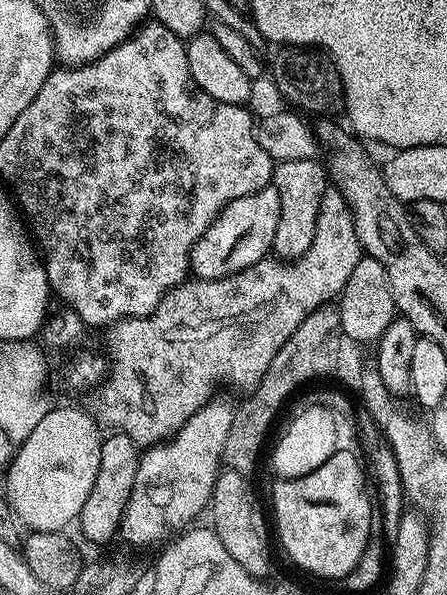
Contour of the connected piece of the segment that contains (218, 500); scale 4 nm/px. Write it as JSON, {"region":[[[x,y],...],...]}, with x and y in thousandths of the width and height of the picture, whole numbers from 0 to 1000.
{"region":[[[510,787],[497,788],[492,795],[488,795],[481,813],[477,815],[477,842],[472,845],[472,864],[477,857],[477,877],[472,876],[472,887],[490,901],[490,908],[499,908],[499,921],[508,921],[508,928],[517,928],[517,936],[521,936],[532,948],[544,948],[544,955],[548,955],[553,961],[566,965],[568,971],[591,973],[595,970],[593,963],[602,958],[602,897],[593,892],[593,871],[597,877],[597,864],[595,859],[593,864],[584,859],[584,844],[575,839],[575,830],[566,825],[566,817],[557,812],[557,808],[559,805],[550,802],[550,798]]]}

